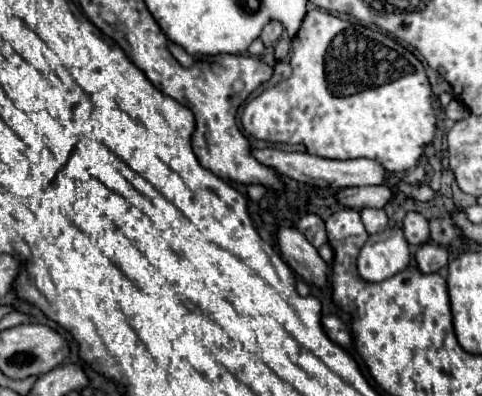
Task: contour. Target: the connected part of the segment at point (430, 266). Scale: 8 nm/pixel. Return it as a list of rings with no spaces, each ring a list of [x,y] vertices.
[[[423,243],[415,253],[417,269],[423,273],[437,273],[443,265],[447,265],[447,247],[441,243]]]

